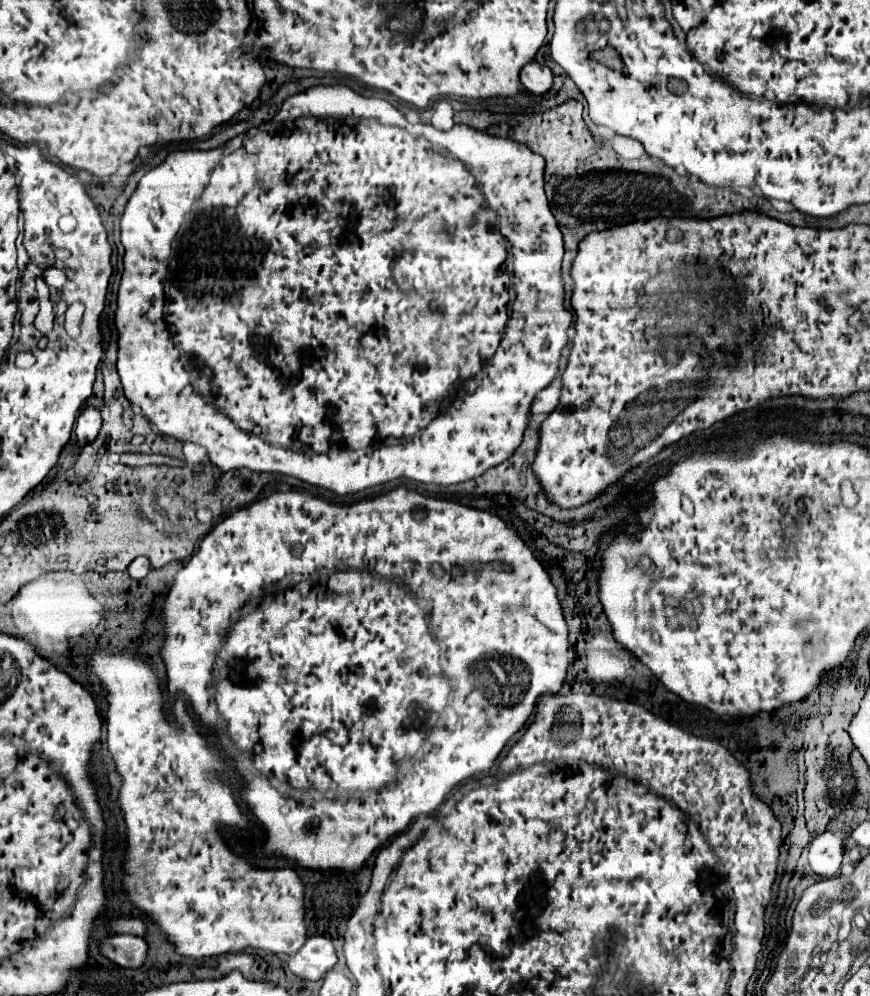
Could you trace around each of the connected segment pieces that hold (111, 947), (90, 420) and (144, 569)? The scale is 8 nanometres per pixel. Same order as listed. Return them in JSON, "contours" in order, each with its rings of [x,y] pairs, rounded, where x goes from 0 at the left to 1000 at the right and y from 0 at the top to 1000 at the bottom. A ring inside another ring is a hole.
{"contours":[[[[124,940],[115,954],[140,972],[161,972],[170,960],[170,946],[161,940]]],[[[99,408],[92,412],[90,422],[87,422],[87,438],[90,438],[90,448],[97,448],[106,444],[117,428],[115,412],[108,408]]],[[[159,558],[149,568],[147,568],[147,576],[154,580],[154,582],[163,582],[172,572],[172,564],[166,560],[166,558]]]]}

